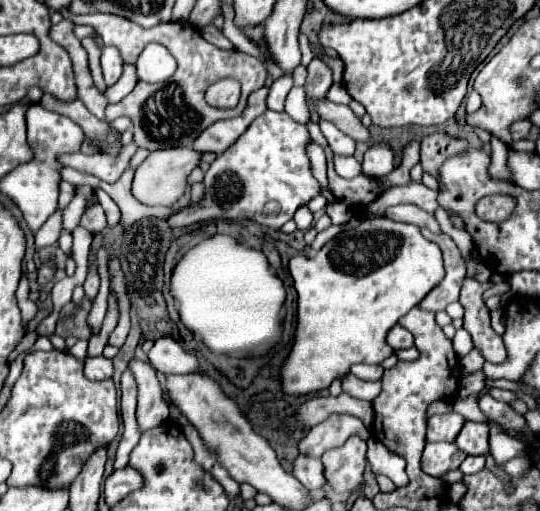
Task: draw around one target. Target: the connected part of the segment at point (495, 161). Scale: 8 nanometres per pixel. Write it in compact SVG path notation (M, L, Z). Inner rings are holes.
M492 138L492 162L488 166L488 174L502 182L512 182L512 170L508 166L508 146L498 138Z

